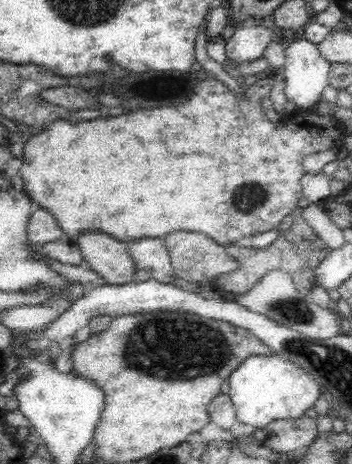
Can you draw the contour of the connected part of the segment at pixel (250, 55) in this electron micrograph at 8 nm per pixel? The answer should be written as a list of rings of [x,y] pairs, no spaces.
[[[262,25],[239,27],[227,39],[227,60],[243,64],[262,58],[266,46],[276,41],[280,29],[268,29]]]

